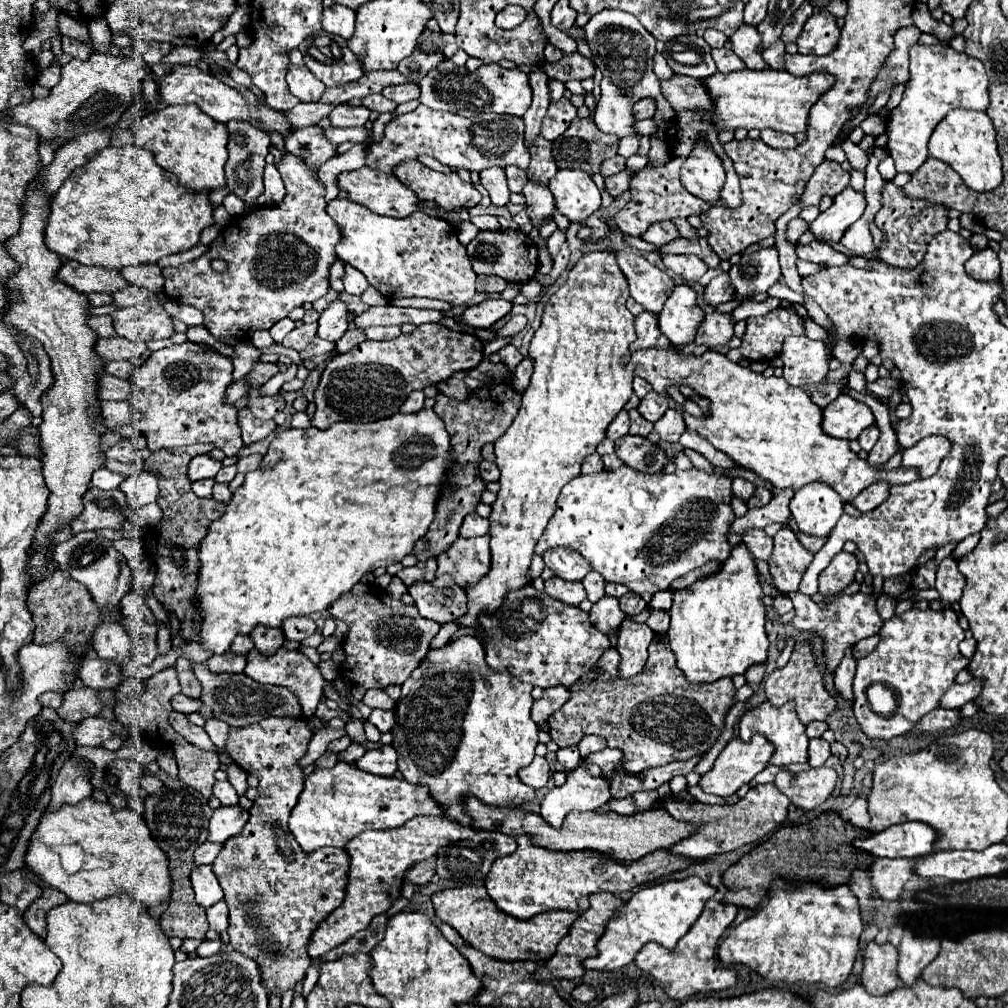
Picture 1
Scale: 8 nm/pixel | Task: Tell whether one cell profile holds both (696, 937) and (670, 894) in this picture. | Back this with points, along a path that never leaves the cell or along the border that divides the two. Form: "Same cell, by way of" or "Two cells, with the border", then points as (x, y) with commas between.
Two cells, with the border (634, 962), (636, 955), (651, 942), (660, 944), (666, 949), (674, 949), (678, 941), (696, 923), (706, 903), (712, 899)

